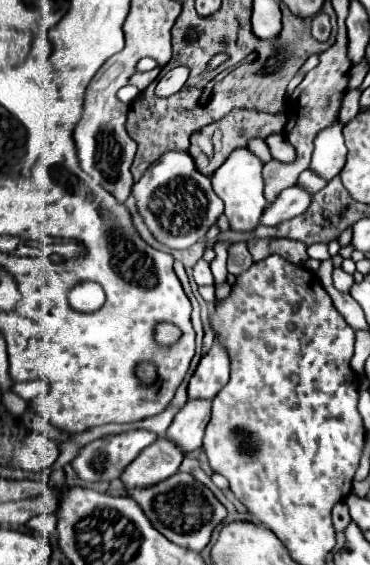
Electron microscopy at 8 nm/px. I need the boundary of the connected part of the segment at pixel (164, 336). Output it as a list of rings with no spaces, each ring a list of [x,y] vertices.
[[[159,324],[157,326],[157,334],[155,334],[155,340],[159,340],[159,344],[167,346],[167,344],[173,344],[175,340],[179,338],[179,330],[173,326],[173,324]]]

